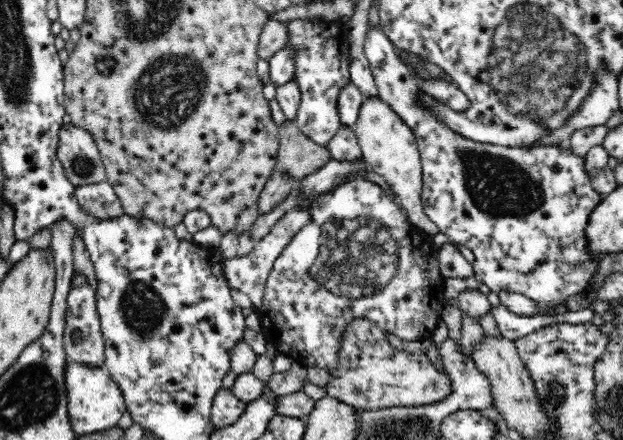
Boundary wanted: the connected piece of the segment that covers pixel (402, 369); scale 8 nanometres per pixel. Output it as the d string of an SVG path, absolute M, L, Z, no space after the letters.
M352 319L344 327L336 355L338 368L330 371L330 381L324 388L328 396L358 411L432 405L452 393L450 374L445 370L440 371L427 359L425 353L410 353L393 347L386 340L386 333L368 319Z

